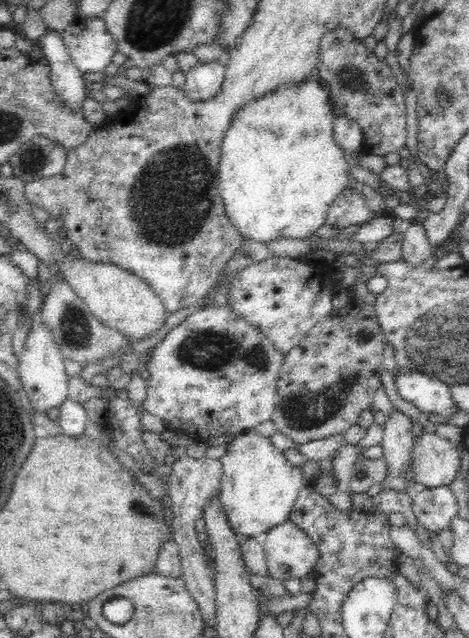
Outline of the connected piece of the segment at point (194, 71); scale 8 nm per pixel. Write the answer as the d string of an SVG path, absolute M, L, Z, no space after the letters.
M219 59L209 63L198 62L185 73L184 93L192 101L208 101L222 89L225 63Z

